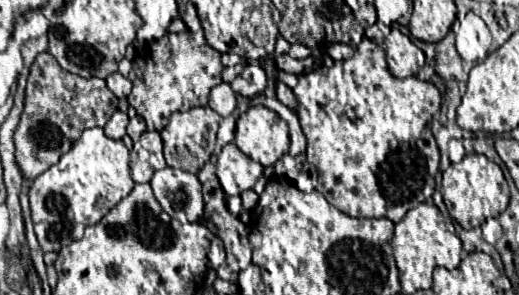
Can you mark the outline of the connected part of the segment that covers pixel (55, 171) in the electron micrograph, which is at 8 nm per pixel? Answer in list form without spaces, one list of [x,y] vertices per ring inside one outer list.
[[[102,128],[84,130],[80,140],[30,186],[32,222],[44,252],[58,252],[72,240],[82,238],[82,230],[104,218],[124,196],[130,194],[134,182],[130,176],[130,154],[122,140],[112,140]]]

